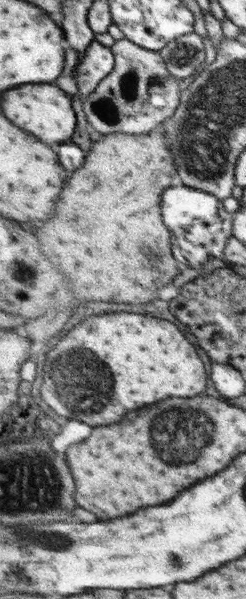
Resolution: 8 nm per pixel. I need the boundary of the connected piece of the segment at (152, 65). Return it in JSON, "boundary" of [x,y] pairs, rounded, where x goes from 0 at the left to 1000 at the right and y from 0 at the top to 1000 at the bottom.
{"boundary":[[[480,67],[451,78],[467,90],[463,117],[431,129],[341,170],[354,204],[402,222],[602,224],[667,205],[667,200],[711,194],[728,182],[744,149],[760,135],[732,134],[683,117],[679,104],[646,85],[602,83],[516,67]]]}

